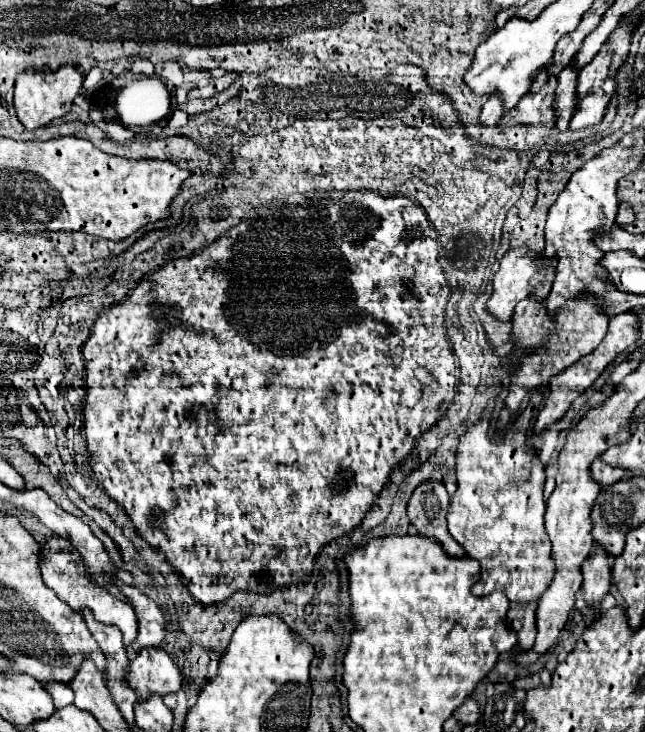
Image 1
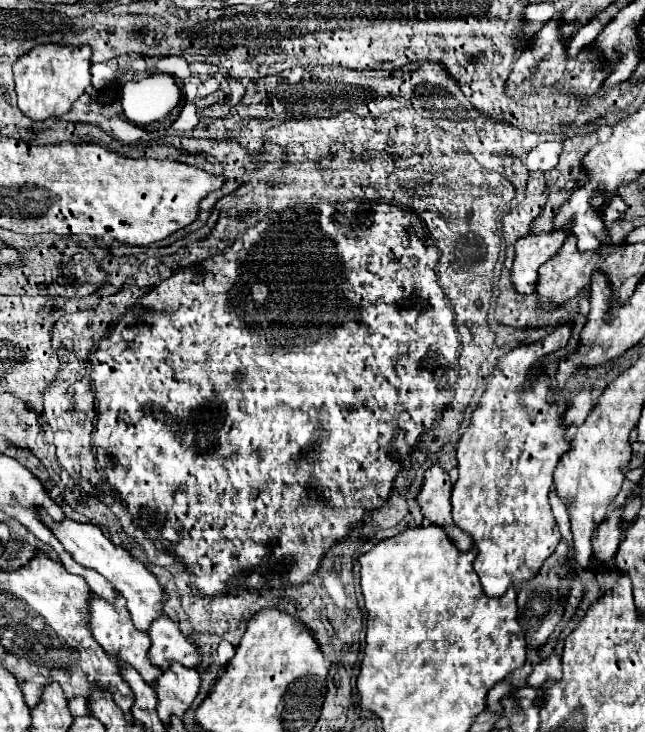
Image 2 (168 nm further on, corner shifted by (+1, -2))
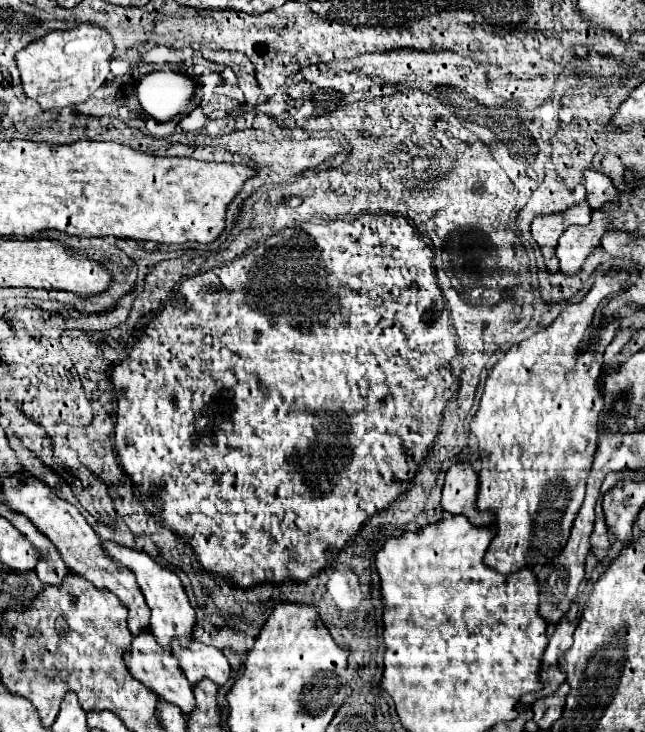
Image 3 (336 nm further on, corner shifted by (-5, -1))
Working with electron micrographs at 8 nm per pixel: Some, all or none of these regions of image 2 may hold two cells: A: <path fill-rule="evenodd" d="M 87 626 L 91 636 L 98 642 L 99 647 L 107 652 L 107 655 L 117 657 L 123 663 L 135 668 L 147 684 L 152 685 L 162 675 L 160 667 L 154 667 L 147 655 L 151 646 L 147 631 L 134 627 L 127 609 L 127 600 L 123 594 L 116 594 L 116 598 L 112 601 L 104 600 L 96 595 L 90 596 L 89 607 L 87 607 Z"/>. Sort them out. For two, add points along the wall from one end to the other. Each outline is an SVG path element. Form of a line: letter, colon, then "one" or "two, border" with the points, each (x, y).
A: one

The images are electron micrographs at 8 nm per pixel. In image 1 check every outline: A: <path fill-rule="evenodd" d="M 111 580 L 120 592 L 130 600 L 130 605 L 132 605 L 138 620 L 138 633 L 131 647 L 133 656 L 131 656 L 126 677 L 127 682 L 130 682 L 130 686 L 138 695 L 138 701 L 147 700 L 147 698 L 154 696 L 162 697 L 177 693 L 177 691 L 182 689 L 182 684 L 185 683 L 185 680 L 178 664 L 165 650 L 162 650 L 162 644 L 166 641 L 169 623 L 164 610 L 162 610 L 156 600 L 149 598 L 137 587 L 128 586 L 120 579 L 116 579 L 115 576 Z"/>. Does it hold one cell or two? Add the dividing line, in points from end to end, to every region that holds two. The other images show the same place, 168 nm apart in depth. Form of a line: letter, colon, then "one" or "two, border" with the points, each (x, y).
A: two, border (161, 649), (144, 648), (133, 654)

